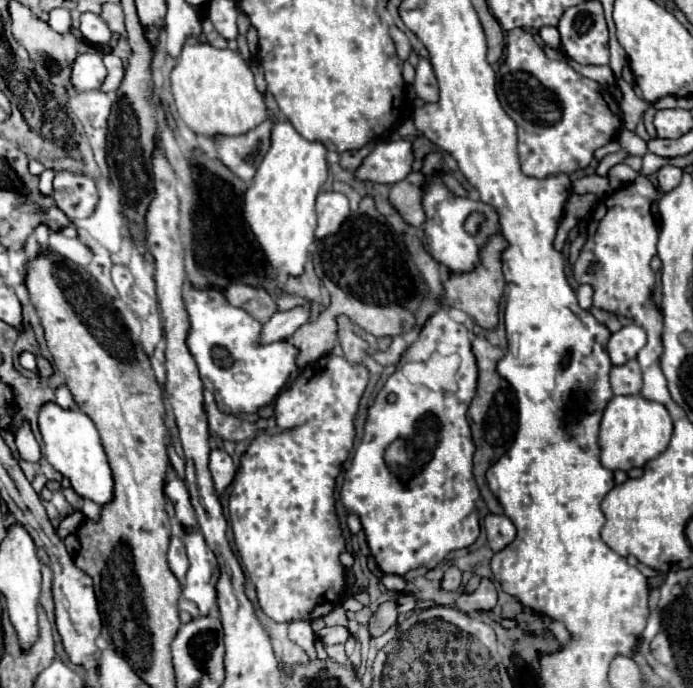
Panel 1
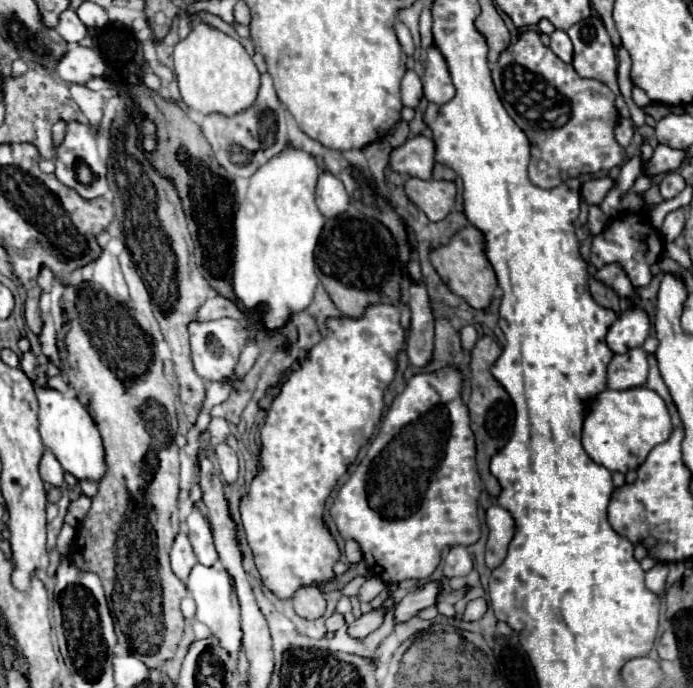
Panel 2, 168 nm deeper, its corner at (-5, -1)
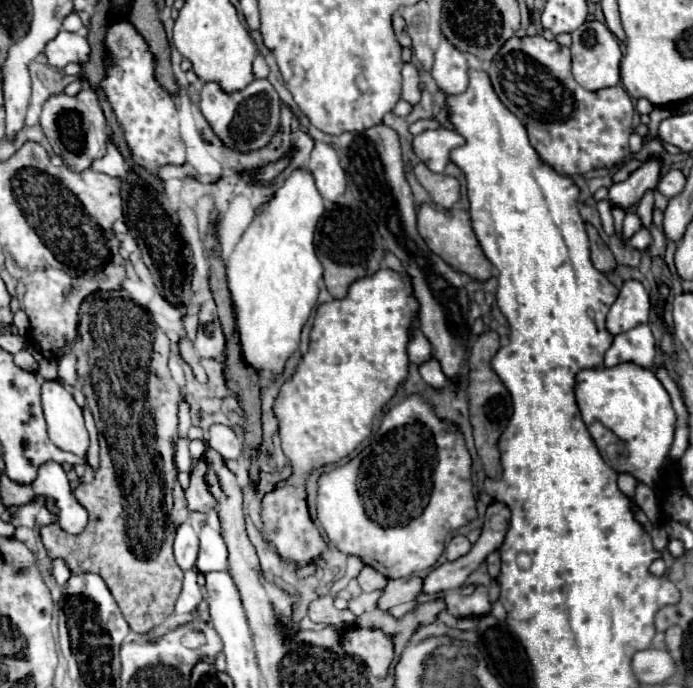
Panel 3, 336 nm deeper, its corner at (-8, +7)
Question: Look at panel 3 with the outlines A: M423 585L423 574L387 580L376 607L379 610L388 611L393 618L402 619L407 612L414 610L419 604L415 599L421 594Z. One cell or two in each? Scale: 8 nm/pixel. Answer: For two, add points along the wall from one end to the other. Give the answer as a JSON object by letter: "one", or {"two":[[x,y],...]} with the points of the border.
{"A":{"two":[[415,600],[393,605],[388,611]]}}

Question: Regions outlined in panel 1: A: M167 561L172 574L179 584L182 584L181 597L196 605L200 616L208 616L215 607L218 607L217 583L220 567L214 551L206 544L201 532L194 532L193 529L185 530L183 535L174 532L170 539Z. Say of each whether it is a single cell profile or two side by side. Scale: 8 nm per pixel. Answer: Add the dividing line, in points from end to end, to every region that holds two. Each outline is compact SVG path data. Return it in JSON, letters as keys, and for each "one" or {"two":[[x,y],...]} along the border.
{"A":{"two":[[182,535],[189,564],[183,584]]}}

